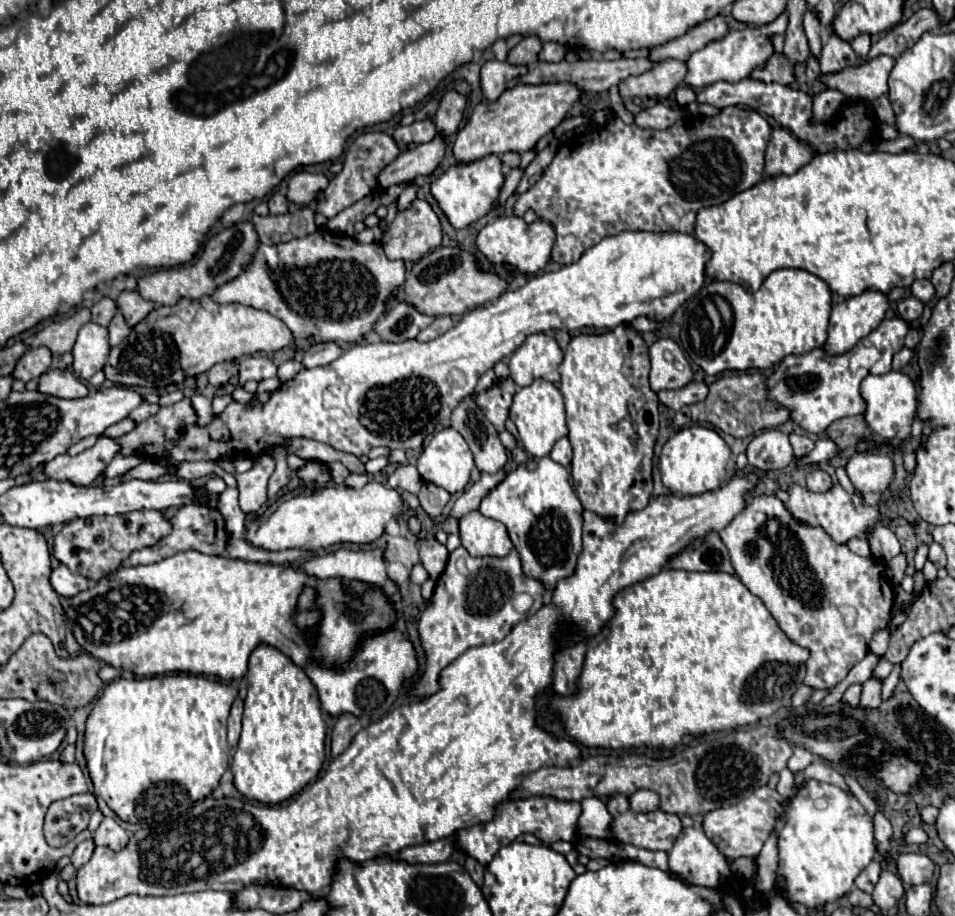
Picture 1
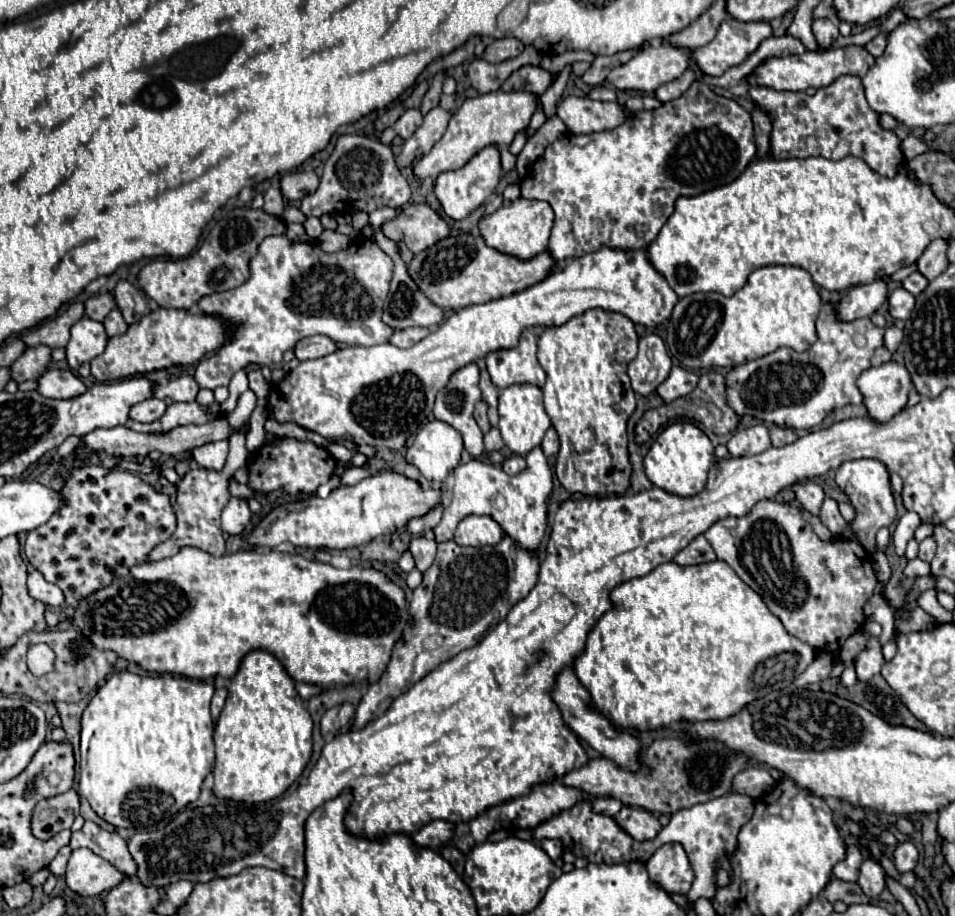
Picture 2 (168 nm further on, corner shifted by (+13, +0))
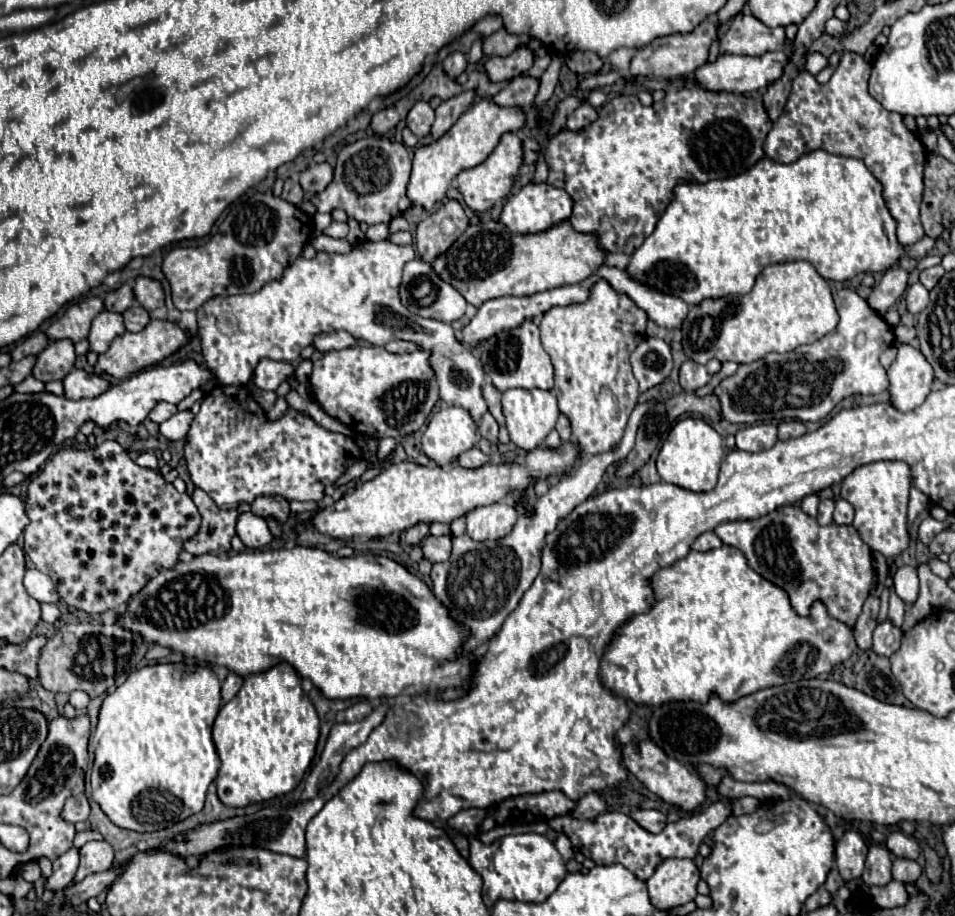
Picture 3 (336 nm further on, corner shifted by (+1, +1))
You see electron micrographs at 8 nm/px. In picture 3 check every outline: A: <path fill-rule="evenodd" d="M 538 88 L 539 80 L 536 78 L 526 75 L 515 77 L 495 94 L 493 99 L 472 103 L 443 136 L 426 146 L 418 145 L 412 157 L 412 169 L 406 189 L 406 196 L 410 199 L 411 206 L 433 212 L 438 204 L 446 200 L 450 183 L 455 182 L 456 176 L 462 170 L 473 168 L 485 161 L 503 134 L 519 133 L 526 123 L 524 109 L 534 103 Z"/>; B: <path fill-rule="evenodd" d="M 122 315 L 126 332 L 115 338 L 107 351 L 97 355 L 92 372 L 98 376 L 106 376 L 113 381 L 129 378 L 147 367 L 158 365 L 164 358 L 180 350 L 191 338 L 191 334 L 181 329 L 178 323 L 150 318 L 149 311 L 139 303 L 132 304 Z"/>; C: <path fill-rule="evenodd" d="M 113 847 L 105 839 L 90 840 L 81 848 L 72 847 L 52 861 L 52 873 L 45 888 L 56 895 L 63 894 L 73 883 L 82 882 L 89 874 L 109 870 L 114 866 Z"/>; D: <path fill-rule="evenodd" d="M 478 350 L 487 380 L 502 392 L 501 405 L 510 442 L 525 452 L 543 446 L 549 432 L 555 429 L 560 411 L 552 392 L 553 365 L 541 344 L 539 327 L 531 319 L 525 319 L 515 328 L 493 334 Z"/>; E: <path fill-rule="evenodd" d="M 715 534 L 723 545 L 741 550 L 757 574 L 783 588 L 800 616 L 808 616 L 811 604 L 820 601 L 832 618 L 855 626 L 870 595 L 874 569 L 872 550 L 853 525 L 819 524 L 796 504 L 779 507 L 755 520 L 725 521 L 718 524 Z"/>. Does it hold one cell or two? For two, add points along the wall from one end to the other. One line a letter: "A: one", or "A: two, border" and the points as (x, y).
A: two, border (491, 100), (499, 105), (518, 106), (523, 109)
B: two, border (152, 319), (138, 331), (126, 331)
C: two, border (78, 849), (78, 865), (73, 877), (74, 882)
D: two, border (551, 391), (536, 387), (530, 389), (511, 387), (502, 393)
E: one

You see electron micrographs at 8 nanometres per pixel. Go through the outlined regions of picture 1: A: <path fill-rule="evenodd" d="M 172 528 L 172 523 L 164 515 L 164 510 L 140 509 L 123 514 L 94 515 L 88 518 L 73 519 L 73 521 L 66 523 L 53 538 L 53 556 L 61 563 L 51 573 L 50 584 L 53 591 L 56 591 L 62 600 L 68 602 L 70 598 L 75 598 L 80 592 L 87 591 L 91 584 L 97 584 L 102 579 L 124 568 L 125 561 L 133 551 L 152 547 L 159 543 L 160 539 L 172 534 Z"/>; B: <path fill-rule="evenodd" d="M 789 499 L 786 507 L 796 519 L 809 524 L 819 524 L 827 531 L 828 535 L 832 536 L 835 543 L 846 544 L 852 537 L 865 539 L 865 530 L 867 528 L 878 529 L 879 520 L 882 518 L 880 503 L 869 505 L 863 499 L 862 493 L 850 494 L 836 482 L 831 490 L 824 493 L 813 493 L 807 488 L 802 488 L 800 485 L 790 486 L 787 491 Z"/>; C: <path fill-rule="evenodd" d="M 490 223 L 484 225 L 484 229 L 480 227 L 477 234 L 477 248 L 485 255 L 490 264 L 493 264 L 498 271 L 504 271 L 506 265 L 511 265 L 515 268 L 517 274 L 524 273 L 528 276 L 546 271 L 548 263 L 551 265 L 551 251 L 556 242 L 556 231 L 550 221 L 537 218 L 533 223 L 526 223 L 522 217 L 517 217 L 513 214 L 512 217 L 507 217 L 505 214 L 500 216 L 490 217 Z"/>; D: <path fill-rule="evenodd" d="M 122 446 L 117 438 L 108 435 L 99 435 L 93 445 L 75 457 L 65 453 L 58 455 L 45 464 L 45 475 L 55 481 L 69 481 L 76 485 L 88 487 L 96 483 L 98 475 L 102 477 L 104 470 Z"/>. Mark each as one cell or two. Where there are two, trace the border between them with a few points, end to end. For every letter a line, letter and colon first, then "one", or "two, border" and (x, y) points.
A: two, border (61, 564), (64, 564), (73, 573), (81, 574), (90, 584)
B: one
C: one
D: one

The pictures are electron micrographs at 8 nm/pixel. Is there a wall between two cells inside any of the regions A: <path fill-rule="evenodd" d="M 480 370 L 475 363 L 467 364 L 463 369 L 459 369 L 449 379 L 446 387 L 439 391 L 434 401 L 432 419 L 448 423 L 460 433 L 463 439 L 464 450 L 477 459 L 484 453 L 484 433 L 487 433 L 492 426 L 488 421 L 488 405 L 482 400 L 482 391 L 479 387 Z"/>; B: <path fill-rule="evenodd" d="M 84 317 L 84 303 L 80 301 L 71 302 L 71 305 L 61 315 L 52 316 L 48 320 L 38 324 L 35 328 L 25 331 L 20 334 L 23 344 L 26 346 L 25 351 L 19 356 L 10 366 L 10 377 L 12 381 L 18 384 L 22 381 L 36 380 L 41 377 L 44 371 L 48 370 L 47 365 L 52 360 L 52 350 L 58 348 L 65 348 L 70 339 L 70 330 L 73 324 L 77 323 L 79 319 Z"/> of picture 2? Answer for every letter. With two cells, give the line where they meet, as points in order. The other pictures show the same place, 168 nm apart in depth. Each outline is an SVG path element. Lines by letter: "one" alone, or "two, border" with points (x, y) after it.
A: two, border (481, 400), (474, 406), (473, 415), (475, 422), (483, 433)
B: two, border (26, 347), (46, 344), (52, 349)

